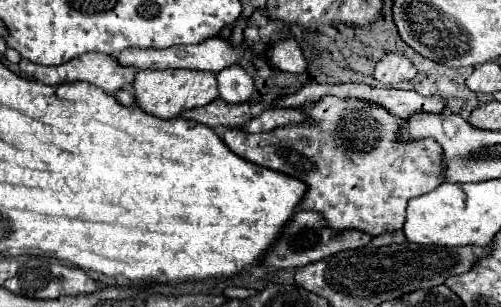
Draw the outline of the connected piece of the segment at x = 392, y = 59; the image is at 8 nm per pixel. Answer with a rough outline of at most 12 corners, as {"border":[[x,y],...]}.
{"border":[[398,54],[376,64],[374,78],[388,88],[410,82],[414,64]]}

